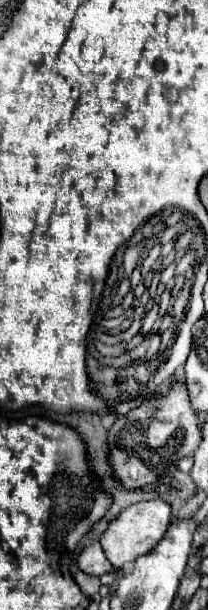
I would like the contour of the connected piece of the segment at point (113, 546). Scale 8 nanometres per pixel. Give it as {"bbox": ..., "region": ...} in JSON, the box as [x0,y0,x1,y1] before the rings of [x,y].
{"bbox":[100,499,172,571],"region":[[[148,499],[148,501],[140,501],[130,505],[128,509],[124,509],[122,513],[118,513],[110,523],[108,529],[102,533],[100,543],[102,549],[108,557],[108,561],[112,563],[112,567],[116,571],[120,571],[124,565],[132,563],[136,557],[148,553],[166,533],[168,523],[172,517],[172,509],[164,499]]]}

